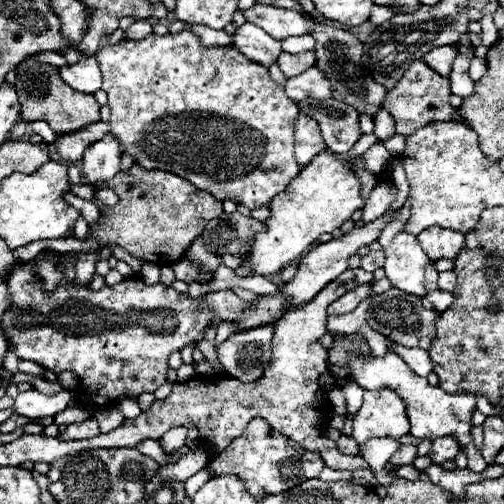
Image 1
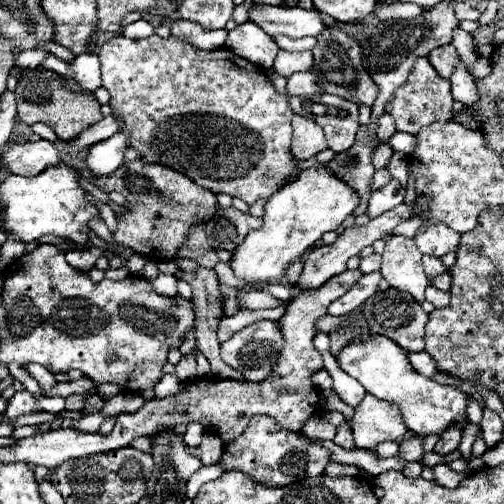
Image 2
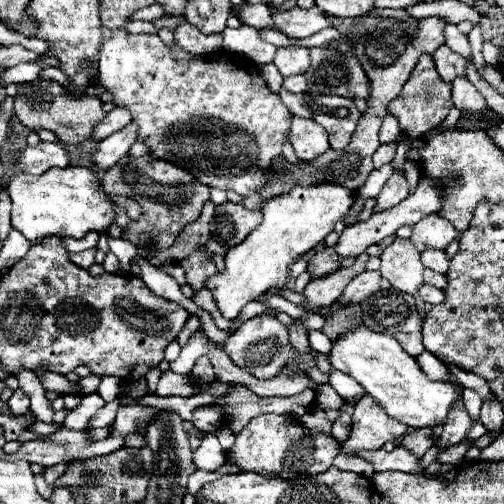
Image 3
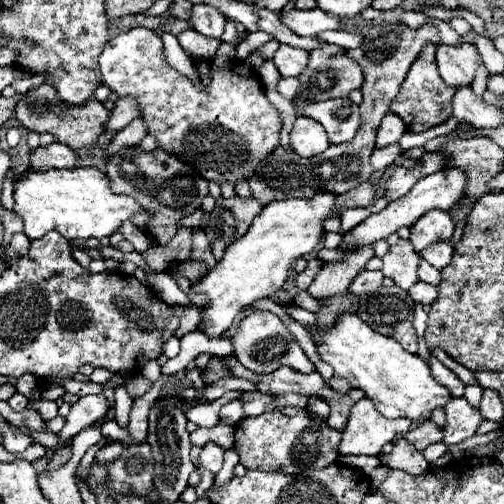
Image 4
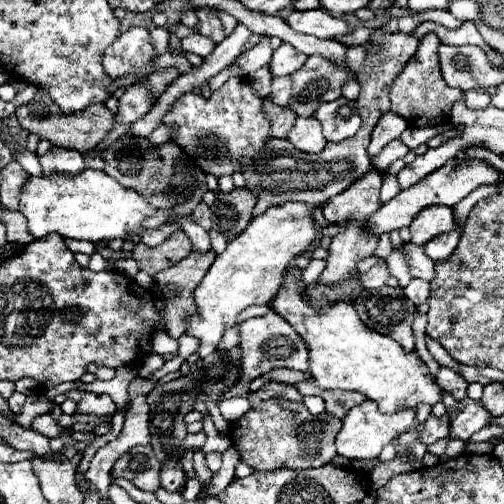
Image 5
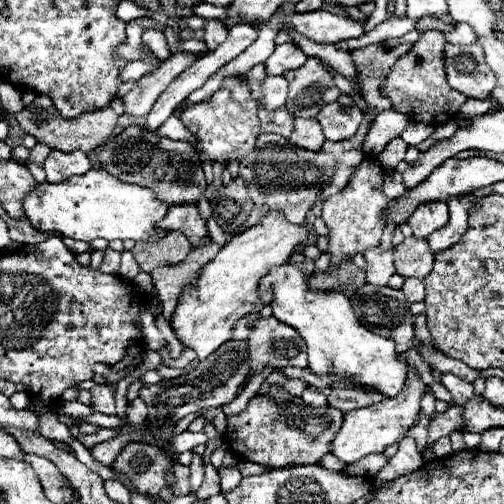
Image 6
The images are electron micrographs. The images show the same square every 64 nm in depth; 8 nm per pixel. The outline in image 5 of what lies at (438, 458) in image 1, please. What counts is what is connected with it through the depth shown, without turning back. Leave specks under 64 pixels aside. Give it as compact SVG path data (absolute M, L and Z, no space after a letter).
M442 392L442 402L444 402L448 414L452 416L450 438L468 440L474 432L482 430L492 420L492 414L480 402L476 402L472 398L464 398L458 402L448 392Z

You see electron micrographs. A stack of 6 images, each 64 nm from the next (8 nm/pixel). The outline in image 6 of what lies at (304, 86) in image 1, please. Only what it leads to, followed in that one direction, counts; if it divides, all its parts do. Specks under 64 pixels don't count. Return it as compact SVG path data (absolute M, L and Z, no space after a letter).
M266 76L260 82L260 88L262 88L262 98L256 100L260 108L276 110L284 106L288 94L288 82L284 80L284 76Z

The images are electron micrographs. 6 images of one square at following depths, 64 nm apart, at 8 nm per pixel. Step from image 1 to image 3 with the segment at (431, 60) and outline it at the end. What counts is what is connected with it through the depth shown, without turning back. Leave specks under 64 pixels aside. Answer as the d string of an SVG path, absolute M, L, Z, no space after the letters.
M440 46L432 54L432 58L434 58L436 70L438 70L438 74L440 74L440 78L444 82L454 82L456 76L464 76L466 74L466 58L456 54L448 46Z

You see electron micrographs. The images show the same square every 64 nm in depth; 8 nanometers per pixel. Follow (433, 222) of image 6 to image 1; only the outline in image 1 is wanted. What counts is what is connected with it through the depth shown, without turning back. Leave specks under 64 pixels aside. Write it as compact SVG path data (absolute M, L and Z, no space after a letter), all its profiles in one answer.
M432 226L418 234L418 242L430 260L456 258L464 246L464 234L454 232L450 228Z

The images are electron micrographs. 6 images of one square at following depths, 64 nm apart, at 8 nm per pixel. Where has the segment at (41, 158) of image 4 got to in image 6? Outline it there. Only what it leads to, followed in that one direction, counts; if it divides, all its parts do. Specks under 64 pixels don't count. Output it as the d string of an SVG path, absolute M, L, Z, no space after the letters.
M52 150L48 154L48 160L44 162L44 170L46 170L48 182L64 182L72 176L80 176L80 174L86 174L88 170L92 170L92 162L80 150L70 152L70 154Z

